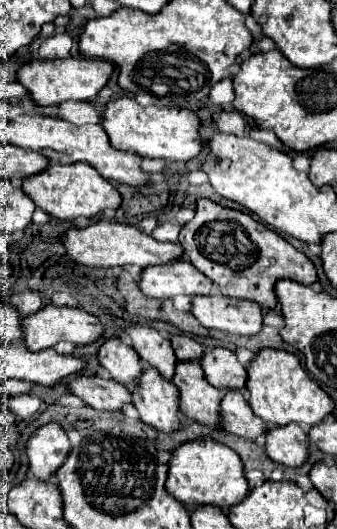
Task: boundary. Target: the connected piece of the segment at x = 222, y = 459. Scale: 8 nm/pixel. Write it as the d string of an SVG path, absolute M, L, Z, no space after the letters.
M197 437L173 449L165 489L185 505L195 507L207 503L207 505L217 505L221 509L237 505L249 493L249 485L247 479L243 477L243 463L239 455L211 437Z

